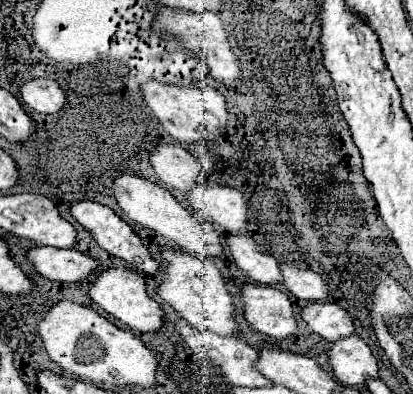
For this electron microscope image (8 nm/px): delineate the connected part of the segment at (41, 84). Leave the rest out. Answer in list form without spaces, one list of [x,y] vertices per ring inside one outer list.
[[[35,78],[21,86],[21,100],[39,114],[53,114],[63,108],[65,92],[49,78]]]

